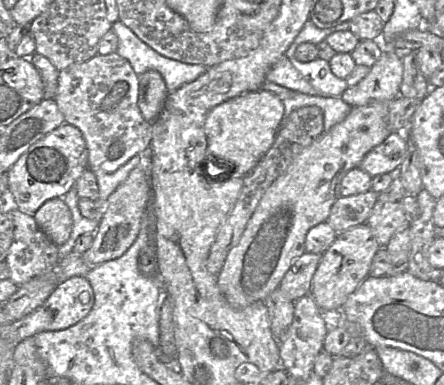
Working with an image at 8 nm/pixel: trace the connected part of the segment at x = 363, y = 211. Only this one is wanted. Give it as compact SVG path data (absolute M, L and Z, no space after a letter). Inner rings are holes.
M372 189L355 195L340 196L332 205L326 221L337 233L366 223L377 200L378 193Z

